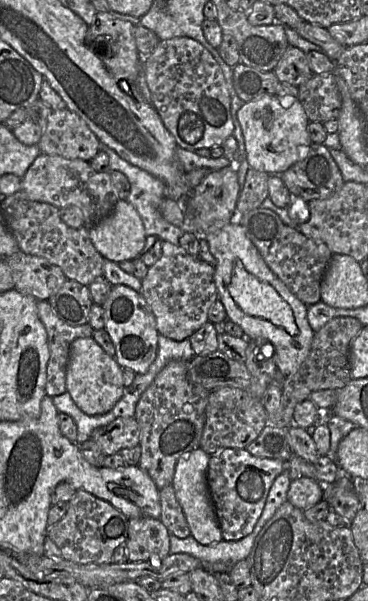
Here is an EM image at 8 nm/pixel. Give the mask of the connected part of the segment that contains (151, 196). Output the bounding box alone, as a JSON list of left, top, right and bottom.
[100,142,184,245]

